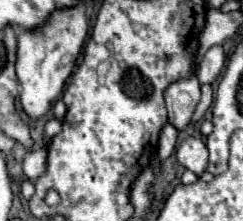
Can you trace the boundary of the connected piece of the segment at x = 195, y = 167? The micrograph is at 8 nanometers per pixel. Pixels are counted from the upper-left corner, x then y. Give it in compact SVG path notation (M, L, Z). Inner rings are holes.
M188 137L188 139L184 139L182 145L178 147L176 159L178 159L186 169L190 169L192 173L200 175L200 173L206 171L206 167L208 167L208 149L206 149L206 145L204 145L202 139Z

